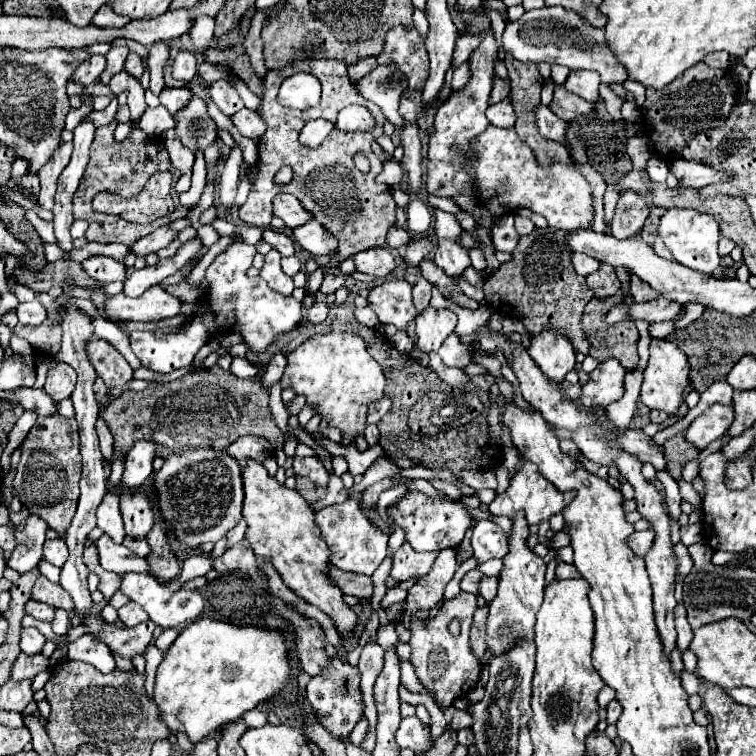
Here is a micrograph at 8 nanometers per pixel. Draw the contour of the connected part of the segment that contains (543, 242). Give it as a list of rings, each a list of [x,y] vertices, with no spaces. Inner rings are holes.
[[[535,228],[531,236],[523,236],[513,252],[513,260],[501,264],[483,286],[485,300],[497,314],[513,320],[521,320],[531,334],[541,332],[545,324],[559,326],[569,336],[575,350],[581,354],[589,352],[587,336],[581,330],[581,316],[585,304],[593,298],[583,276],[573,270],[571,250],[565,242],[565,230]]]

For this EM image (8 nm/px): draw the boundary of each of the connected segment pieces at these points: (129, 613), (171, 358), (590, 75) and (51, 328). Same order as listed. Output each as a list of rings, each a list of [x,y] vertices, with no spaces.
[[[129,602],[123,608],[119,608],[119,618],[125,626],[137,626],[137,624],[149,620],[147,612],[137,602]]]
[[[245,242],[231,244],[227,252],[219,254],[207,270],[209,294],[199,304],[199,312],[189,320],[189,326],[183,334],[161,334],[161,332],[131,332],[131,350],[139,358],[141,366],[153,372],[173,372],[177,368],[185,368],[193,364],[195,354],[201,350],[207,340],[219,332],[219,328],[231,328],[241,324],[241,336],[247,346],[255,352],[263,352],[279,334],[289,332],[293,326],[301,322],[303,304],[293,296],[283,296],[267,286],[263,278],[249,278],[245,272],[251,266],[255,256],[255,246]]]
[[[573,70],[565,82],[565,88],[571,90],[573,94],[585,98],[587,102],[597,104],[601,100],[599,96],[599,74],[591,72],[591,70]]]
[[[63,310],[57,312],[55,320],[47,318],[41,326],[33,328],[33,326],[23,326],[17,324],[15,326],[15,334],[19,338],[25,338],[35,350],[47,352],[47,356],[55,356],[61,348],[61,330],[59,330],[59,314],[63,314]]]

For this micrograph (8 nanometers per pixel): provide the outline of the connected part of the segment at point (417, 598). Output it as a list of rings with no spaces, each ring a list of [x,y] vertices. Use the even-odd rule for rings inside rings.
[[[443,550],[439,552],[437,560],[433,562],[429,574],[425,574],[413,588],[409,588],[409,596],[407,596],[407,608],[405,612],[393,622],[397,624],[399,620],[403,620],[403,616],[407,612],[417,612],[417,610],[431,610],[445,592],[447,582],[453,578],[455,570],[457,570],[457,560],[455,560],[455,550]]]

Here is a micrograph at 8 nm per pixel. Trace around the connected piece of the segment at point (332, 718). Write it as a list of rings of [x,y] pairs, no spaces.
[[[333,658],[325,670],[321,670],[317,676],[313,676],[305,688],[305,698],[313,706],[319,724],[337,740],[349,740],[355,724],[365,716],[363,714],[363,694],[361,694],[361,672],[357,666],[351,666],[349,662],[343,662],[339,658]]]

